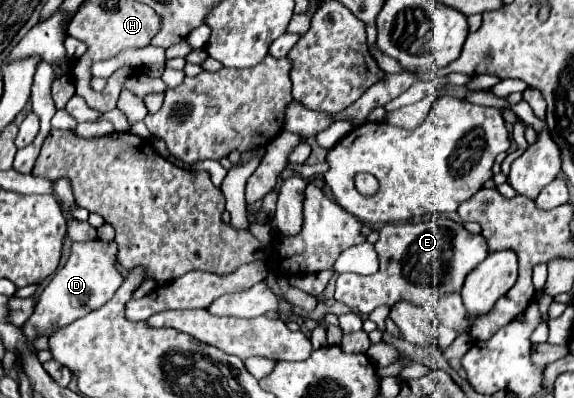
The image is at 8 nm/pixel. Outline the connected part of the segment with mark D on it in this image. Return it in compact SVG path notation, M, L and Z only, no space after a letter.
M88 240L88 242L72 242L72 246L70 246L70 256L68 256L68 260L66 260L66 264L62 266L62 270L58 270L56 274L54 274L54 278L50 280L50 284L44 288L44 292L42 292L42 296L40 296L40 300L38 300L38 304L36 304L36 310L34 310L34 314L32 314L32 318L22 326L22 330L24 330L24 334L26 334L26 338L30 340L30 344L32 344L32 340L34 340L34 336L36 334L50 334L50 330L56 330L56 328L60 328L60 326L66 326L66 324L70 324L70 322L74 322L74 320L78 320L78 318L82 318L82 316L86 316L88 312L92 312L92 310L98 310L102 304L106 304L112 296L114 296L114 292L120 288L120 284L124 282L124 276L118 272L118 258L116 258L116 242L94 242L94 240Z

